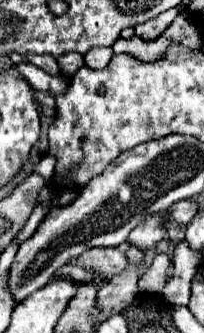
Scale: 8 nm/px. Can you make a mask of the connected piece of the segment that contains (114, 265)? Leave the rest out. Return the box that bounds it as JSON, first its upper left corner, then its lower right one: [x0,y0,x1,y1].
[71,249,129,277]

